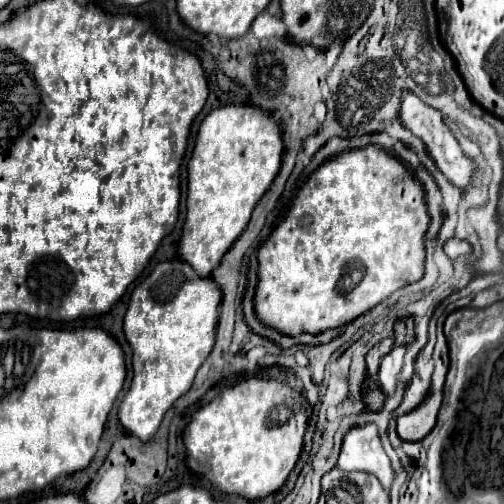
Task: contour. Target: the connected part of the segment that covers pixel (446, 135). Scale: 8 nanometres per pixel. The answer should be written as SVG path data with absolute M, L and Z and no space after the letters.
M403 92L403 102L401 102L399 116L401 116L401 122L403 122L415 136L419 136L419 138L425 142L425 146L427 146L431 158L435 160L437 168L447 176L447 180L449 180L451 184L455 184L457 188L467 190L467 188L471 186L471 180L473 180L473 174L475 174L477 166L475 166L475 162L473 162L471 158L467 158L467 156L461 152L461 148L459 148L459 144L457 144L457 140L453 138L451 130L445 126L443 118L441 118L441 112L435 110L435 108L431 108L431 106L427 106L427 104L423 104L413 92Z

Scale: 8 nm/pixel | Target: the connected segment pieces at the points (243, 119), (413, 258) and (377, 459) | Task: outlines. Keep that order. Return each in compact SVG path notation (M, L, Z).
M229 104L213 110L201 122L193 156L187 164L187 220L179 252L199 276L209 276L251 220L251 212L279 174L283 132L269 110L253 104Z
M375 144L333 156L311 174L285 220L257 252L259 284L255 312L259 320L289 336L303 332L321 334L329 328L347 326L395 290L421 280L427 228L425 188L397 156L387 154Z
M375 424L357 426L345 434L337 468L345 472L355 472L355 470L371 472L377 476L377 480L385 490L389 490L391 484L395 482L391 460L381 446Z

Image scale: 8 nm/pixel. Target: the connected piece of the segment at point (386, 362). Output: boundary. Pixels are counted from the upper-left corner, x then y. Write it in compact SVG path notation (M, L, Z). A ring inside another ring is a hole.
M395 346L381 362L379 386L381 386L383 394L387 394L387 396L395 394L397 376L399 376L399 372L403 368L403 356L405 356L405 346Z

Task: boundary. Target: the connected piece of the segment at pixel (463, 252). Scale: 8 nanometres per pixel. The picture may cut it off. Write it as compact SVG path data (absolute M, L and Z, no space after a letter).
M451 238L445 242L445 254L455 260L455 258L461 258L461 256L467 256L471 254L471 246L467 240L461 240L461 238Z

